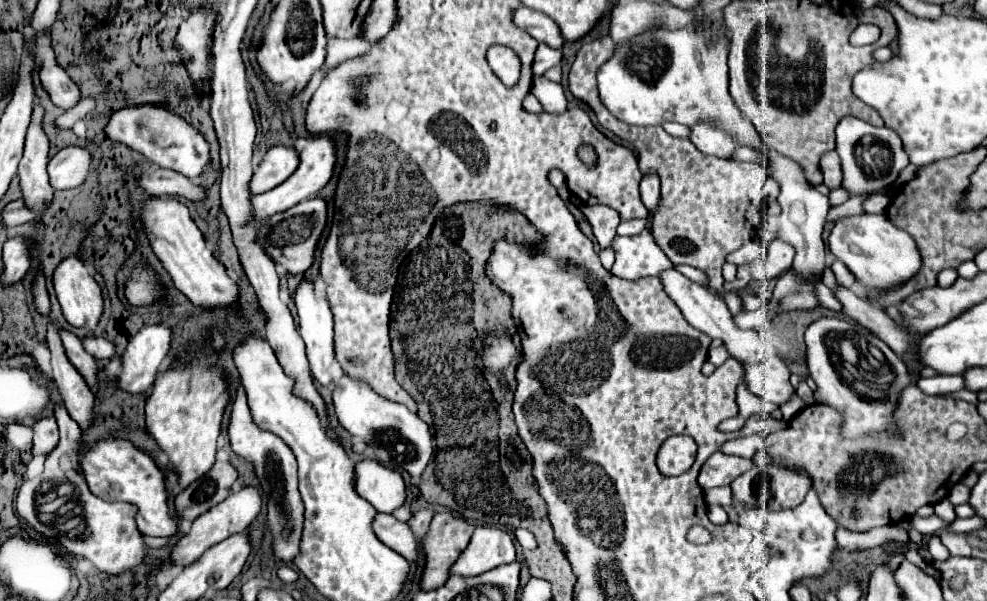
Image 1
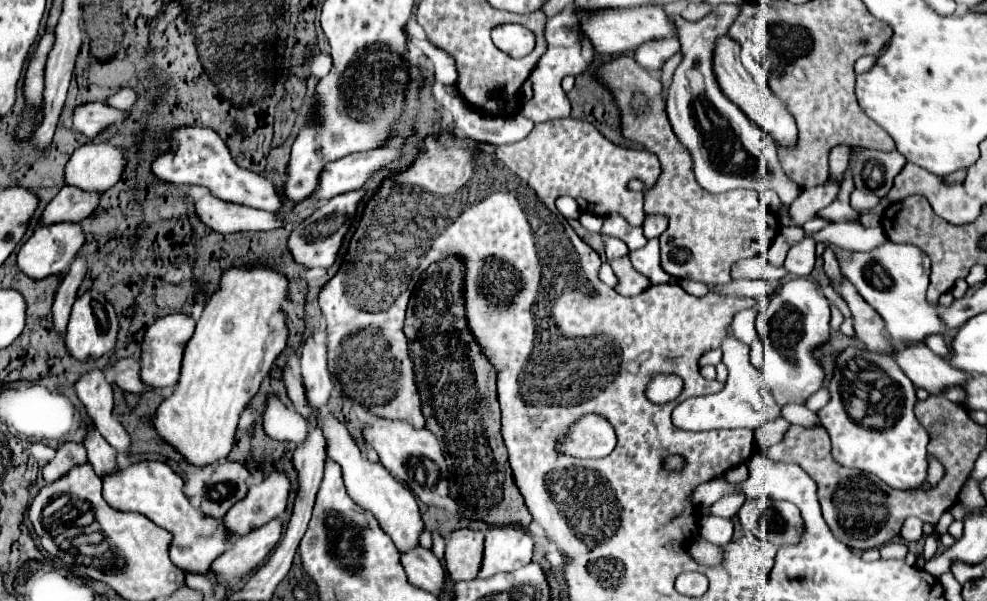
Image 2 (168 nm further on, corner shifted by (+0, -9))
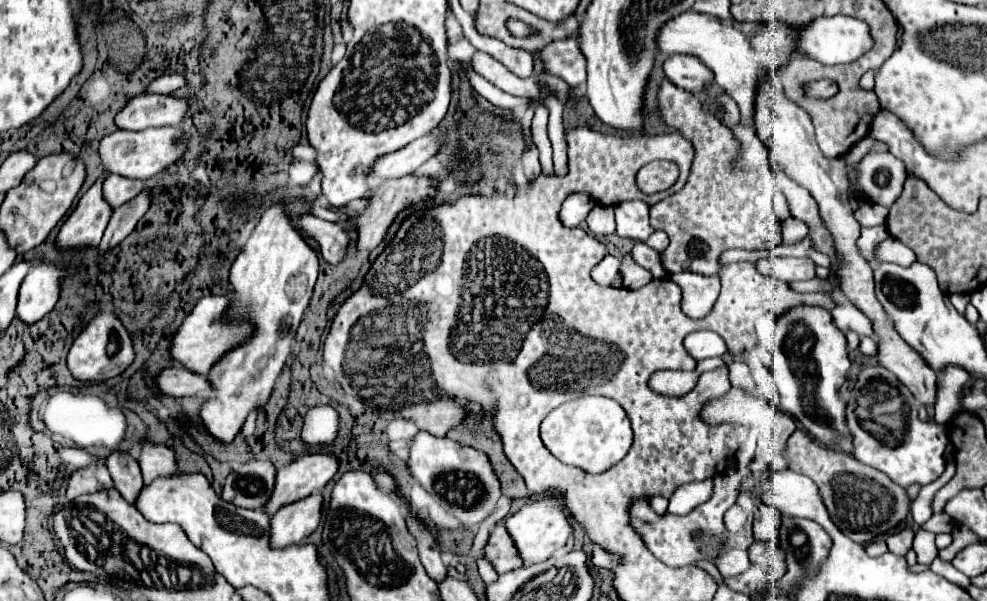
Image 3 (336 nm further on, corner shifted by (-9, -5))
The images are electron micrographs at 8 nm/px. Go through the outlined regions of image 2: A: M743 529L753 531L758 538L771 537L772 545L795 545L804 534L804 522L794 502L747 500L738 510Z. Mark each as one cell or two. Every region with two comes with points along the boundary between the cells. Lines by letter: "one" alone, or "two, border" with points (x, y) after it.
A: one

